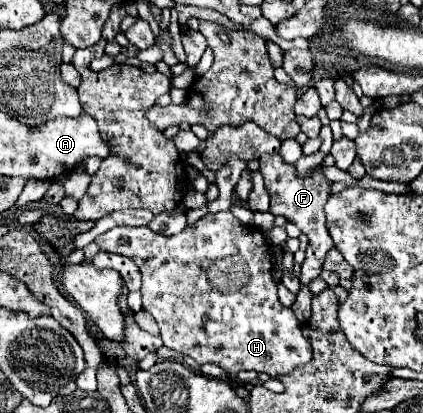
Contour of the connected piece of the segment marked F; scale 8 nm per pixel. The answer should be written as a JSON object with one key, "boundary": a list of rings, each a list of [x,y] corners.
{"boundary":[[[264,155],[258,161],[260,161],[260,173],[264,177],[264,185],[270,193],[270,213],[284,215],[288,221],[296,223],[310,241],[308,249],[306,249],[306,259],[302,263],[302,277],[300,277],[300,283],[308,285],[312,279],[316,279],[322,273],[324,257],[326,257],[328,249],[332,249],[332,237],[328,235],[326,217],[324,217],[324,205],[330,197],[330,181],[324,177],[322,167],[312,169],[310,175],[306,175],[306,177],[298,177],[296,167],[286,163],[280,155],[276,155],[276,157]]]}

